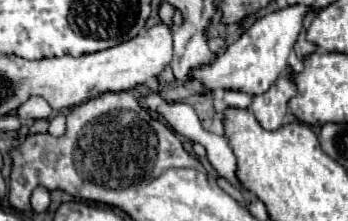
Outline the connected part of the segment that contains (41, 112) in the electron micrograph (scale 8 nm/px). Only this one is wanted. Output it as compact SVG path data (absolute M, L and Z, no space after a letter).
M30 97L26 103L22 103L16 109L16 113L22 119L46 119L46 117L50 117L52 109L42 97Z

